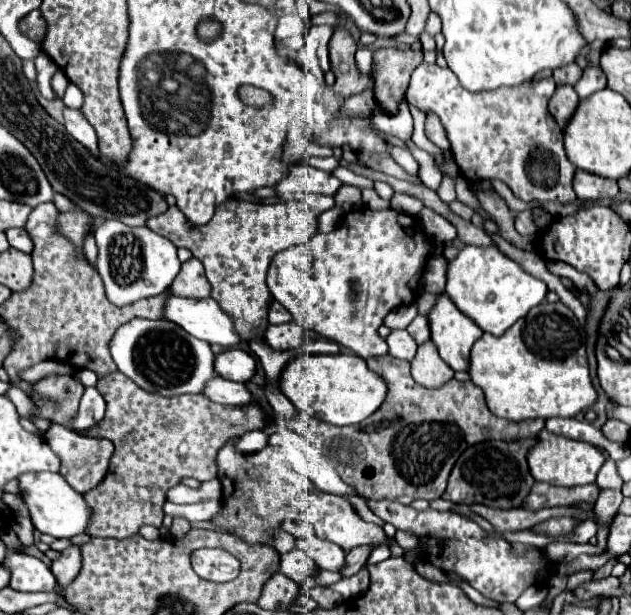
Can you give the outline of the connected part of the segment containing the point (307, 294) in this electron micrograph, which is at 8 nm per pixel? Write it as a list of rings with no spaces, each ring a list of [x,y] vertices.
[[[357,209],[343,217],[343,223],[331,233],[317,233],[307,243],[293,245],[277,253],[271,261],[267,285],[275,301],[279,301],[299,323],[303,329],[313,329],[321,337],[341,343],[343,347],[355,351],[363,359],[373,355],[385,355],[387,343],[377,333],[383,325],[383,319],[401,305],[411,305],[417,301],[417,287],[423,275],[423,291],[443,293],[445,289],[445,273],[449,261],[443,255],[429,257],[433,241],[425,237],[419,221],[407,213],[399,213],[393,209]]]

